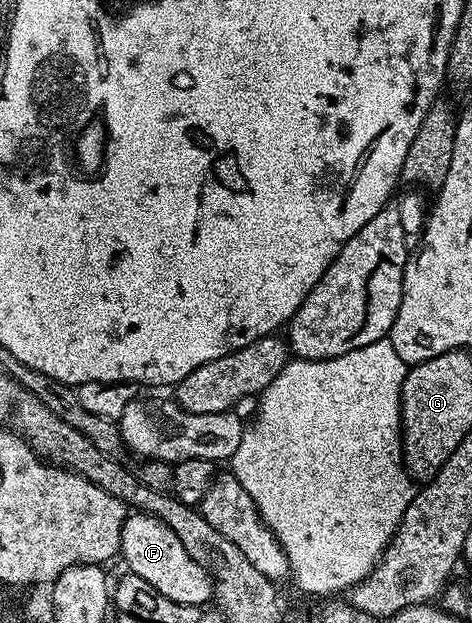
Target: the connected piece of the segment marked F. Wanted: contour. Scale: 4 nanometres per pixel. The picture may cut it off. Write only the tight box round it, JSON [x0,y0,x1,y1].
[120,512,214,607]

